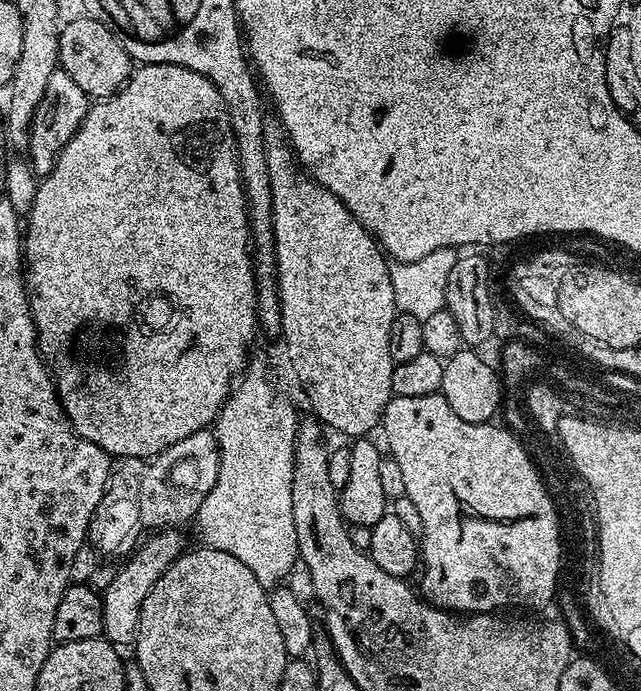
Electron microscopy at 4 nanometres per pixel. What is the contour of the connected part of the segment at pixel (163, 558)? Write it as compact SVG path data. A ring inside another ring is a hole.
M180 530L153 531L130 556L119 565L116 577L102 593L104 602L103 639L117 646L135 645L136 631L140 628L140 611L146 594L162 578L162 574L186 550L184 536Z

